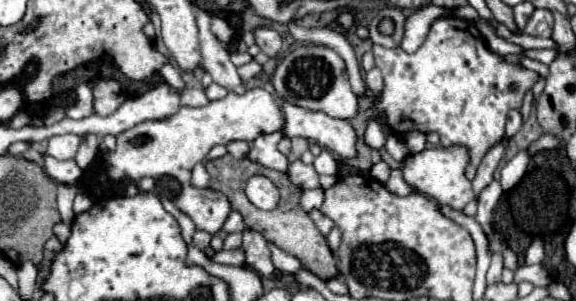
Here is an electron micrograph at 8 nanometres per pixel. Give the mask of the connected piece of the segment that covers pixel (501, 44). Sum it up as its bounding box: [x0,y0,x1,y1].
[478,20,524,56]

